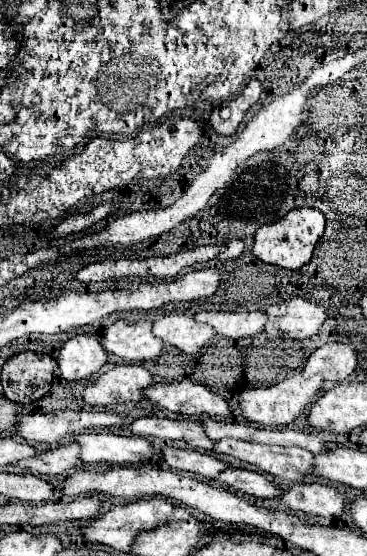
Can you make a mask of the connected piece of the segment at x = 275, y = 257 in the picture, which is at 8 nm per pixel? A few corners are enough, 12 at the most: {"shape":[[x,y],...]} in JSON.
{"shape":[[294,208],[254,234],[254,256],[298,270],[324,232],[324,214]]}

